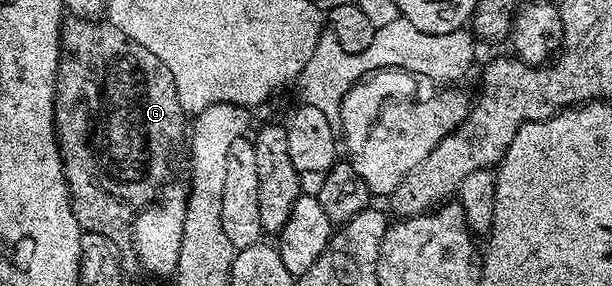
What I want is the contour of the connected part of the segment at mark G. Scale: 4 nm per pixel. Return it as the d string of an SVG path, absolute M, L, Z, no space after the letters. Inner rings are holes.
M70 19L65 22L62 26L62 43L60 46L60 60L58 63L58 92L54 99L54 131L58 135L58 150L62 152L62 166L66 172L66 185L70 188L70 206L72 211L76 215L79 227L87 233L95 233L96 235L104 235L105 237L117 238L117 233L122 228L129 226L133 222L134 218L146 208L147 205L151 204L155 200L156 194L171 180L170 168L174 165L174 152L178 149L178 144L183 144L184 138L188 133L188 117L187 114L182 112L180 107L180 99L178 98L178 92L176 91L176 83L172 79L172 71L168 71L168 67L164 67L164 63L160 63L160 59L156 59L156 55L152 55L152 51L148 51L148 47L140 47L140 43L134 42L124 35L123 31L118 30L116 27L109 23L102 23L102 25L94 25L98 23L91 23L86 19Z

